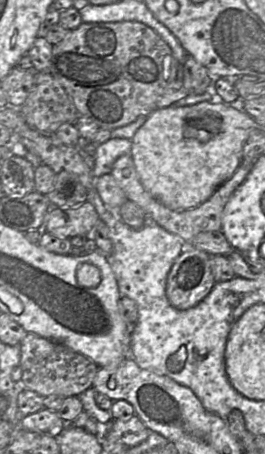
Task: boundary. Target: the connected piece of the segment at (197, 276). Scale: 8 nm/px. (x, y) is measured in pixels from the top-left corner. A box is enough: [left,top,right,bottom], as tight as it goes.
[166,246,216,310]

